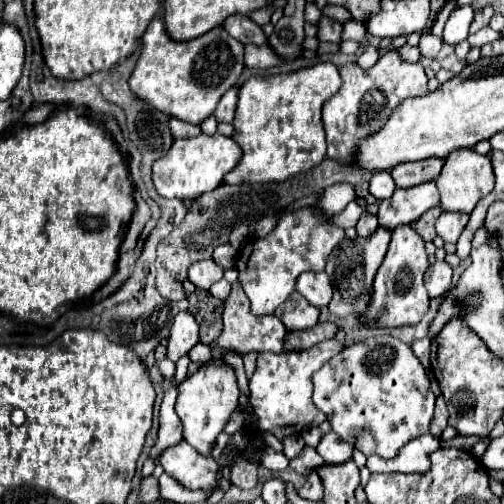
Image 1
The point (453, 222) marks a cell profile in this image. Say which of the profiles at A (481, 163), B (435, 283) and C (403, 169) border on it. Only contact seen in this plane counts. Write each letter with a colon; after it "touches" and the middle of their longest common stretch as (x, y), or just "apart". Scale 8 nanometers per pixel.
A: touches (456, 212)
B: apart
C: apart

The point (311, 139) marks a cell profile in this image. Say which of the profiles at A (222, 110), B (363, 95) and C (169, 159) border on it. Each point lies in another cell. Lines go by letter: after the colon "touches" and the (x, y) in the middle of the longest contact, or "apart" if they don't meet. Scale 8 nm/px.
A: touches (237, 105)
B: touches (322, 107)
C: touches (240, 159)

